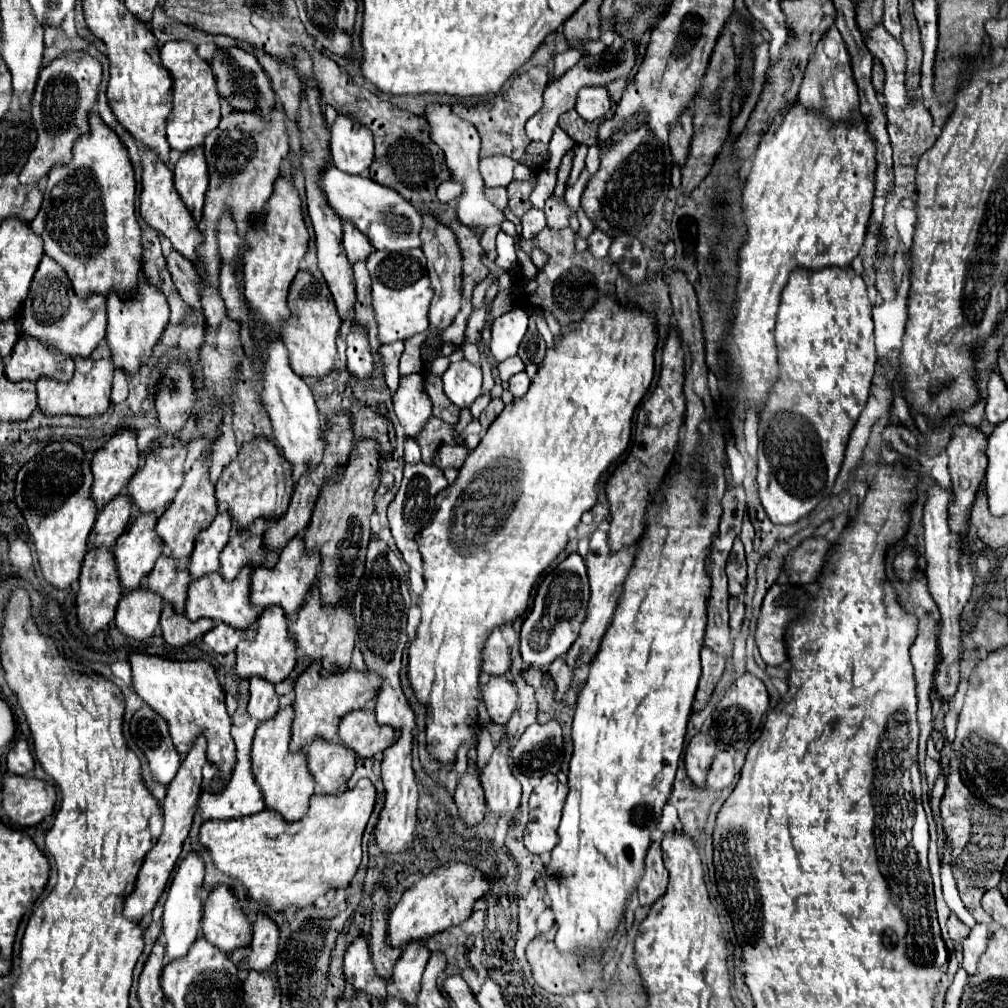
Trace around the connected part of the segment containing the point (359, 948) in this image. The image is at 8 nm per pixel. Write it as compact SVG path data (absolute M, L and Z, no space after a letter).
M363 936L355 938L345 952L345 978L353 982L355 990L363 990L367 994L375 994L385 998L387 982L375 974L375 966L371 966L369 944Z

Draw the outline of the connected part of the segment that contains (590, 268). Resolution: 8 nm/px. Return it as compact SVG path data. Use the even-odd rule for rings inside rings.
M543 228L535 238L525 240L520 238L519 246L524 252L531 252L531 246L541 248L551 256L549 264L533 278L525 280L525 294L531 306L541 306L541 310L553 312L553 316L559 320L561 328L569 328L569 324L575 324L583 318L583 314L595 304L597 298L611 294L615 296L615 286L613 282L619 276L619 270L615 270L615 264L611 262L609 256L605 258L595 258L589 250L577 252L575 250L575 232L571 228L565 230L549 230Z

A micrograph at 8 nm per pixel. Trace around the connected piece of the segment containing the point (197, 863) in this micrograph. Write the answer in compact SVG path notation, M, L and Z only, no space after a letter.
M189 852L185 856L185 860L179 864L179 868L177 868L173 880L171 880L167 902L165 902L165 912L163 912L163 934L161 934L161 942L167 948L167 958L169 960L185 956L187 950L197 940L197 936L201 934L203 874L205 874L203 858L197 852Z

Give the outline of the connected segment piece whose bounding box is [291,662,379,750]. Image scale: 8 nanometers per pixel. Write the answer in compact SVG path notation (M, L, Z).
M311 662L309 668L297 678L295 682L295 718L293 718L293 738L291 738L291 750L307 750L313 738L323 736L327 740L339 740L337 728L341 718L351 712L365 708L367 702L375 698L375 686L379 686L379 678L375 674L367 674L365 670L347 668L343 674L331 674L331 678L323 678L319 674L319 662Z

